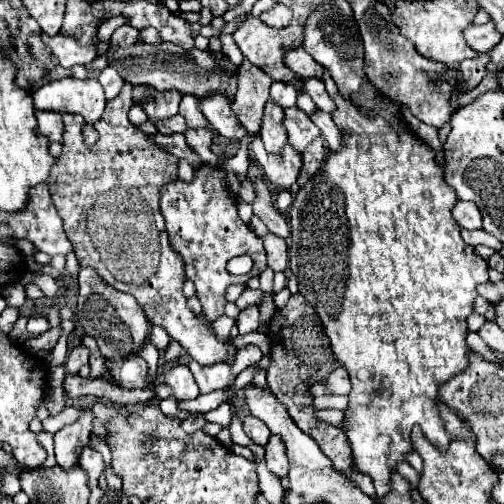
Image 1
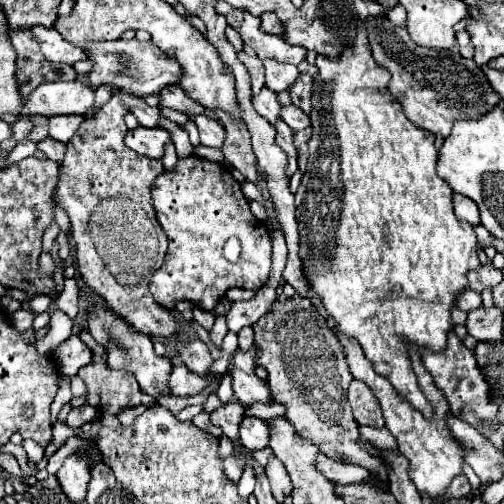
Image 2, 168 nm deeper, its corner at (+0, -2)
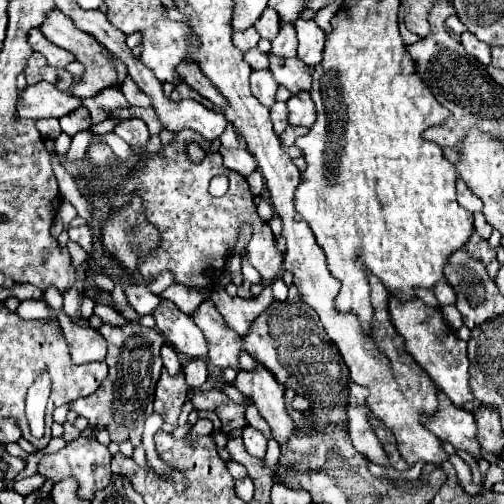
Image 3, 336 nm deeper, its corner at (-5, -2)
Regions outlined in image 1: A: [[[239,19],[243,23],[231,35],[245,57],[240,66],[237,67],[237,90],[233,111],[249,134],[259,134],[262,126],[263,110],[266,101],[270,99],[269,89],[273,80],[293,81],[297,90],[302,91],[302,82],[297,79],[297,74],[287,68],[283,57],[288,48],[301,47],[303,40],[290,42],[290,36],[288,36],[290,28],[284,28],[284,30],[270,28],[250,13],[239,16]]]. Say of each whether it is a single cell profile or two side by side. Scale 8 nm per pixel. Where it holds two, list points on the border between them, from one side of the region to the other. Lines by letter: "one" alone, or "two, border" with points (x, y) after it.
A: two, border (245, 57), (261, 67), (273, 79)

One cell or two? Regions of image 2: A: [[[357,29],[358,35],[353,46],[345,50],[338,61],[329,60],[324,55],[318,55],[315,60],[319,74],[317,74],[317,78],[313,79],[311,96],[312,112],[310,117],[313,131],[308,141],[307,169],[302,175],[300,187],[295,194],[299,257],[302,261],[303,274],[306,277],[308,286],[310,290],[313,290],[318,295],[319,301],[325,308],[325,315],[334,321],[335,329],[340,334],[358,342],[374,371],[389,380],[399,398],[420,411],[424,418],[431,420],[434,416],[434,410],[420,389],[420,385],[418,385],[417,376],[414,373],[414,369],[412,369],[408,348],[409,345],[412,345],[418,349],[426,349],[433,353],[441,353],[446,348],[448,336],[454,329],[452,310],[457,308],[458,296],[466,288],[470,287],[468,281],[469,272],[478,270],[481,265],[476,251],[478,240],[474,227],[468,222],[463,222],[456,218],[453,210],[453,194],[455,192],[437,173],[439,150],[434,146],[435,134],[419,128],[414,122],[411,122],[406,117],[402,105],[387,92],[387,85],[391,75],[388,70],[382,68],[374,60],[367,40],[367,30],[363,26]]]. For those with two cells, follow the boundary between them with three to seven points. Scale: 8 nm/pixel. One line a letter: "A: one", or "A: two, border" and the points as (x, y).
A: one

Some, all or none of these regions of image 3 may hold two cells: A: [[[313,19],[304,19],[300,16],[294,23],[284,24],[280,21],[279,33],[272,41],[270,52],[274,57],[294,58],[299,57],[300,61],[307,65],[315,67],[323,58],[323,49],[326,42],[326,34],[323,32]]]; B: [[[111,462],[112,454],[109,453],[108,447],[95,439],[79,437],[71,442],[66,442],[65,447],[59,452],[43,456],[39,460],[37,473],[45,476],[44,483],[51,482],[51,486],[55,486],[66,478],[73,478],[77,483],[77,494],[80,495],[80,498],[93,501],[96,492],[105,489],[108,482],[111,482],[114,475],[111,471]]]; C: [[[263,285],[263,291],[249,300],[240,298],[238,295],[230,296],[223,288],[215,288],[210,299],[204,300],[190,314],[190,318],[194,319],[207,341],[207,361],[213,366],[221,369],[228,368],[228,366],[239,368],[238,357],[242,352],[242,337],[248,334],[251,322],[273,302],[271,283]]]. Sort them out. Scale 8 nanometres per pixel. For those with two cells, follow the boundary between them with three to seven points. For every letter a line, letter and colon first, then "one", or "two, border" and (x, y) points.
A: two, border (294, 23), (297, 38), (297, 56)
B: one
C: two, border (210, 299), (224, 321), (241, 337)

